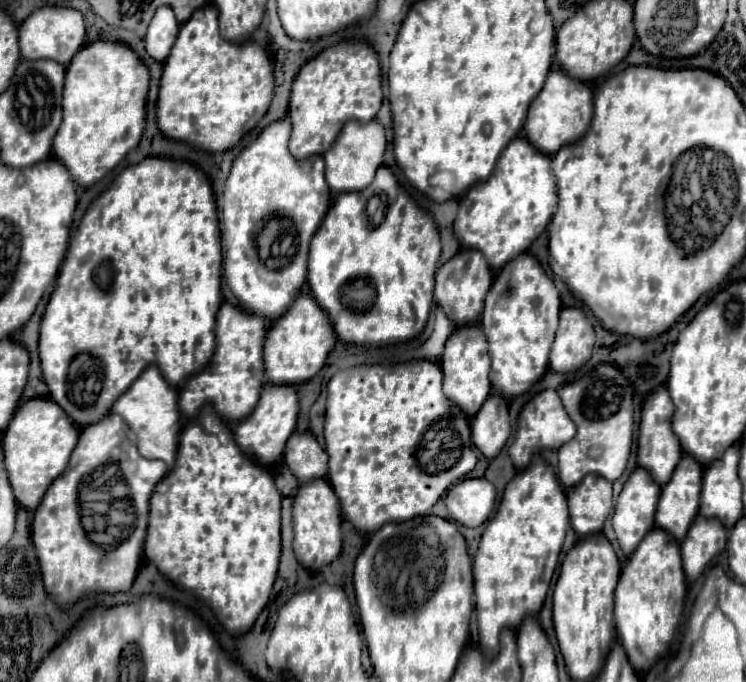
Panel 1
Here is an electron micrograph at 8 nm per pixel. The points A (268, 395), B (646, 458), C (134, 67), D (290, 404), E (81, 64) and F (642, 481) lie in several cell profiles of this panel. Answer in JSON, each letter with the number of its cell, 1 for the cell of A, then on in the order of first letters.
{"A":1,"B":2,"C":3,"D":1,"E":3,"F":4}

